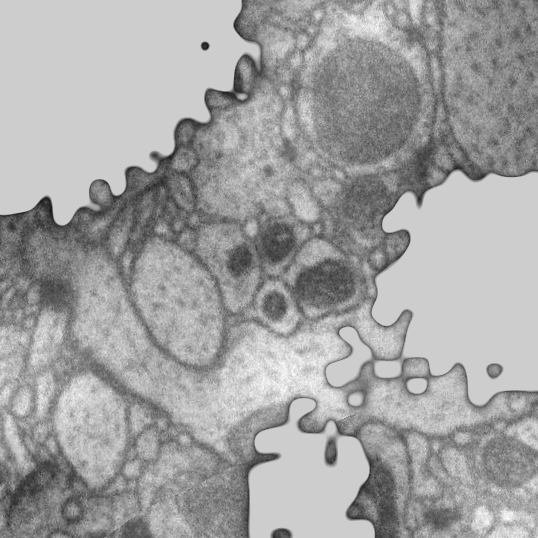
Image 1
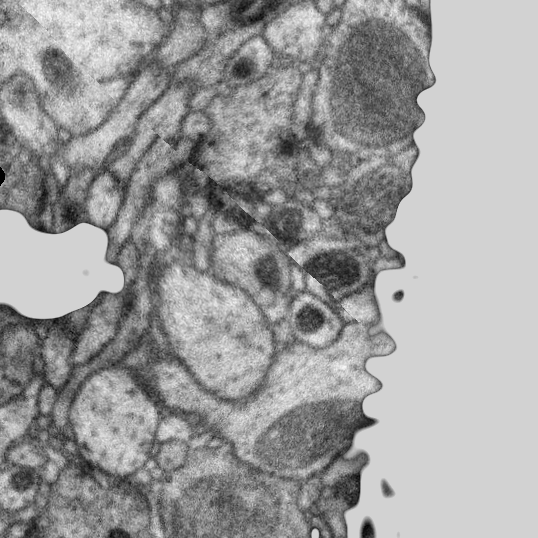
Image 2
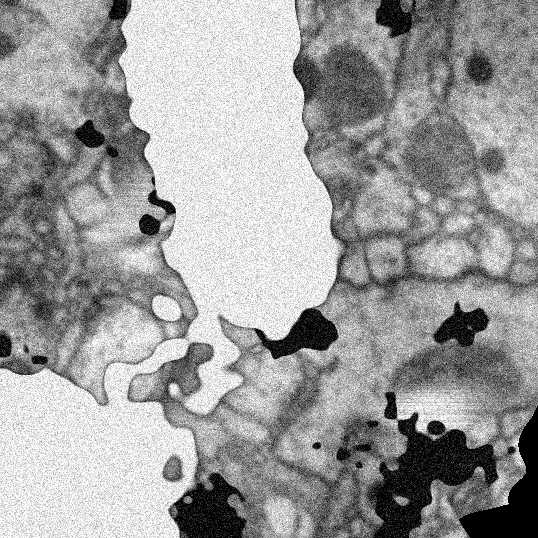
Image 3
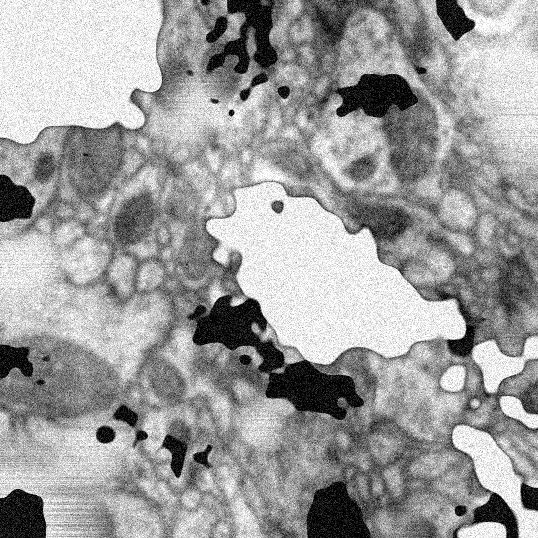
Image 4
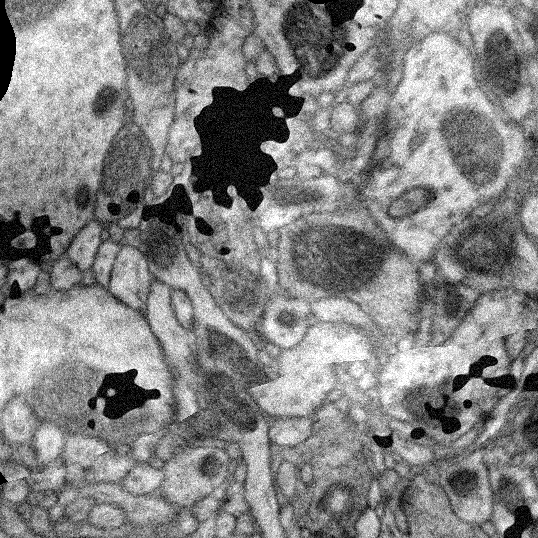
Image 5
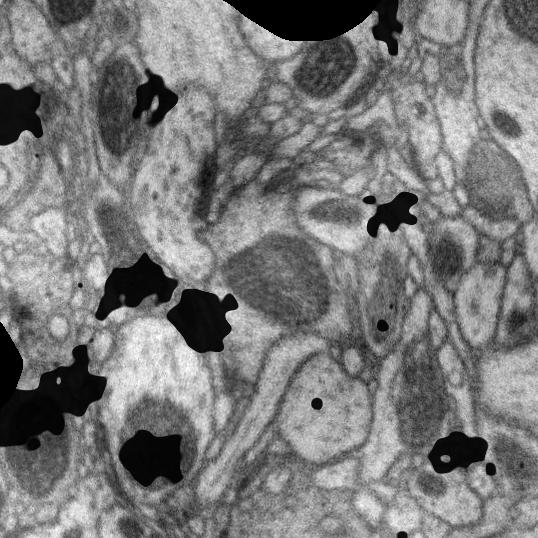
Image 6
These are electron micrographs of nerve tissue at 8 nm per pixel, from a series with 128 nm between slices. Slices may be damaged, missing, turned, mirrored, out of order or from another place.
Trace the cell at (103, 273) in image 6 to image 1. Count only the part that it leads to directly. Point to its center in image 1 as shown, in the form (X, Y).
(101, 190)

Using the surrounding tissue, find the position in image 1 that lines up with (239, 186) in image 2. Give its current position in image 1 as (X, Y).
(243, 201)

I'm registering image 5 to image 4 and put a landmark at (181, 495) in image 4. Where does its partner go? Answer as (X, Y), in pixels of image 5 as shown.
(211, 531)

